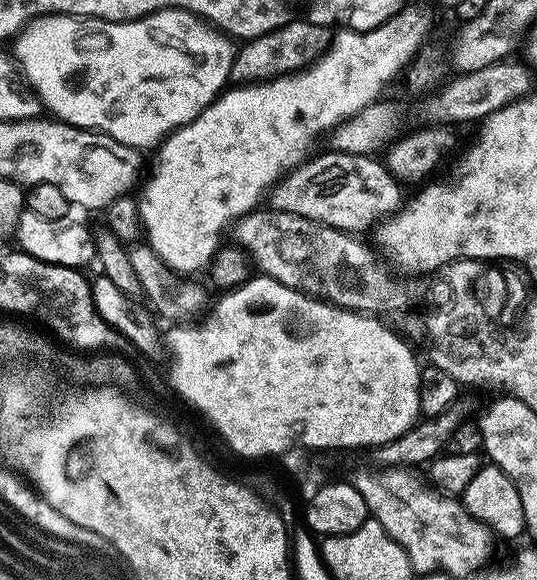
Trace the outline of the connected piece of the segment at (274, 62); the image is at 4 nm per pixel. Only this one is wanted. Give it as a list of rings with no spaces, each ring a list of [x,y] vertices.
[[[294,20],[258,38],[242,41],[236,47],[231,64],[230,79],[237,84],[267,82],[285,74],[296,74],[316,62],[333,40],[334,31],[328,26],[316,26],[306,20]]]

